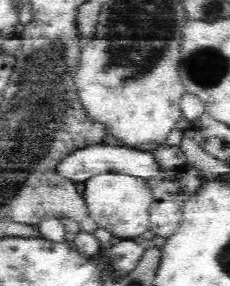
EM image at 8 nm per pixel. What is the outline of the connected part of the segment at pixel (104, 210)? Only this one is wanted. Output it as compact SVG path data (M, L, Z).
M101 173L84 182L84 199L90 217L98 227L107 229L120 239L135 238L150 229L150 208L153 204L152 190L147 179L124 175L124 173Z

